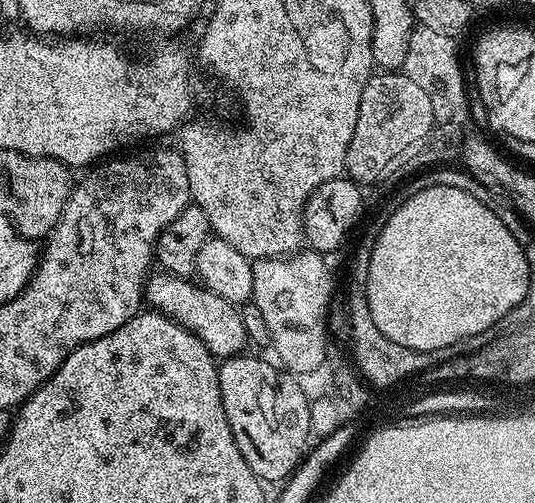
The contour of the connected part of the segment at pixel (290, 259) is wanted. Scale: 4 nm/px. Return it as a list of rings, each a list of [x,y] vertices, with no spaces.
[[[306,248],[289,256],[260,258],[253,263],[252,304],[260,308],[264,321],[268,323],[272,350],[278,353],[277,361],[294,376],[314,370],[321,371],[321,366],[326,362],[326,317],[330,314],[330,301],[334,298],[334,274],[326,262],[329,261],[323,255]]]

